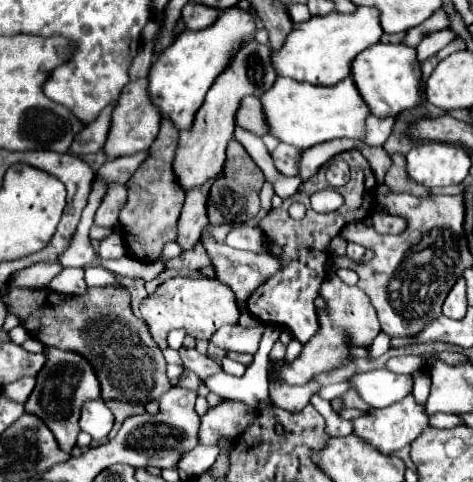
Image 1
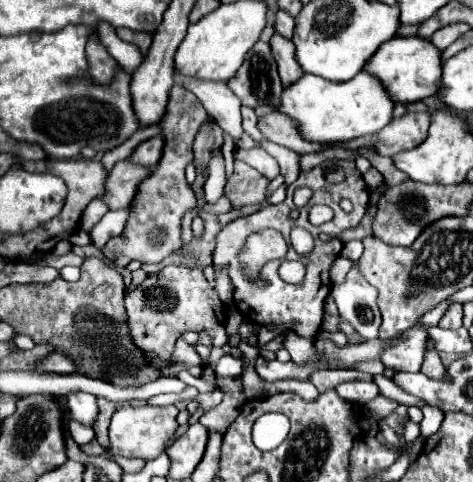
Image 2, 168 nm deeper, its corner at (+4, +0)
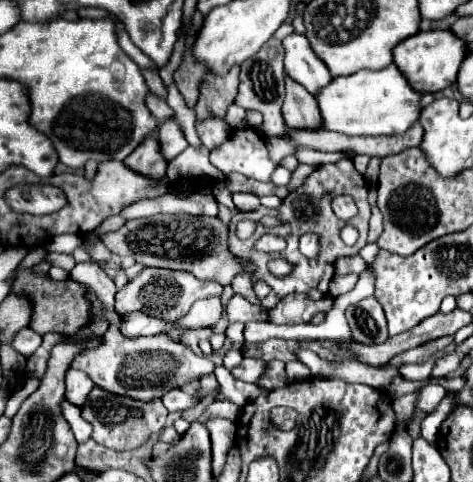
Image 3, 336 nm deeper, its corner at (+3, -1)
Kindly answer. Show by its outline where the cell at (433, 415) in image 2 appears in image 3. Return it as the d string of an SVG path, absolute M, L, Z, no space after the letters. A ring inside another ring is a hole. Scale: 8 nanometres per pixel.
M431 384L431 386L425 386L421 388L421 392L417 394L417 400L415 400L415 410L421 410L425 414L431 414L435 412L435 408L439 406L439 402L445 398L445 388L443 386L437 386L437 384Z

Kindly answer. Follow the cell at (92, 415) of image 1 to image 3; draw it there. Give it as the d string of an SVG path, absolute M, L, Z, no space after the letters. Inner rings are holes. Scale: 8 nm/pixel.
M67 370L65 374L65 384L67 384L67 392L65 398L75 404L75 406L85 406L85 398L89 396L89 390L93 390L93 382L89 376L85 376L85 372L81 370Z

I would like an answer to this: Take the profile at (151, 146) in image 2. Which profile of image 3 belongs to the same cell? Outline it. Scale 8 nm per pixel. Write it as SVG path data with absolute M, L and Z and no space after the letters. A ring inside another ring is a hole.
M167 120L161 124L159 128L159 146L161 146L161 154L165 154L167 160L175 158L177 154L181 154L189 144L183 136L181 126L175 120Z

